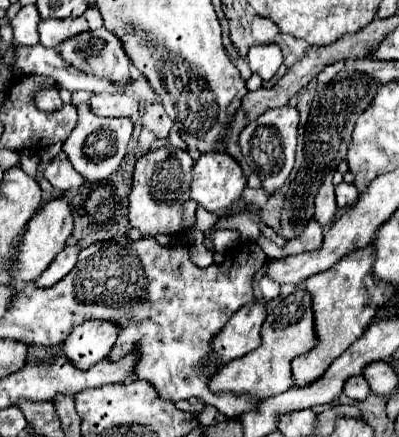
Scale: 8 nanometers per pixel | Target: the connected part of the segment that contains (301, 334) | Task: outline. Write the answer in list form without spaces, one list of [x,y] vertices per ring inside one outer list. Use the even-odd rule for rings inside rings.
[[[297,289],[291,295],[287,295],[281,303],[277,303],[267,313],[261,335],[263,335],[263,343],[255,351],[225,363],[225,367],[221,367],[215,373],[215,377],[209,383],[213,393],[231,391],[231,393],[249,393],[259,399],[267,399],[291,389],[295,385],[291,375],[291,361],[299,355],[305,355],[317,345],[317,335],[313,329],[311,295],[305,289]]]

